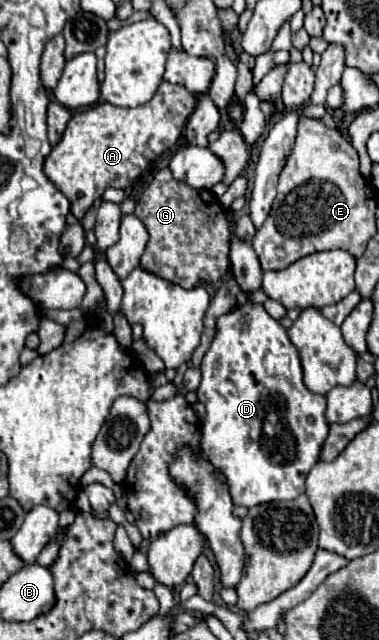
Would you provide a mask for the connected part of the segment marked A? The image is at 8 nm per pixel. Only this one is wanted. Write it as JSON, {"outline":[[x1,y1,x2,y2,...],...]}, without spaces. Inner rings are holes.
{"outline":[[162,82,156,96,148,104,142,104,136,108,120,108,108,102,100,102,98,106,92,106,72,116,60,144,54,146,52,152,48,154,50,158,44,160,44,172,50,178,50,182,58,190,62,190,66,198,70,200,70,212,78,220,82,220,86,210,92,206,96,198,104,194,106,188,114,186,114,188,128,190,134,184,134,180,148,168,155,158,158,158,170,146,174,146,192,110,194,110,194,96,186,88,180,88,180,84,170,84,170,82]]}

